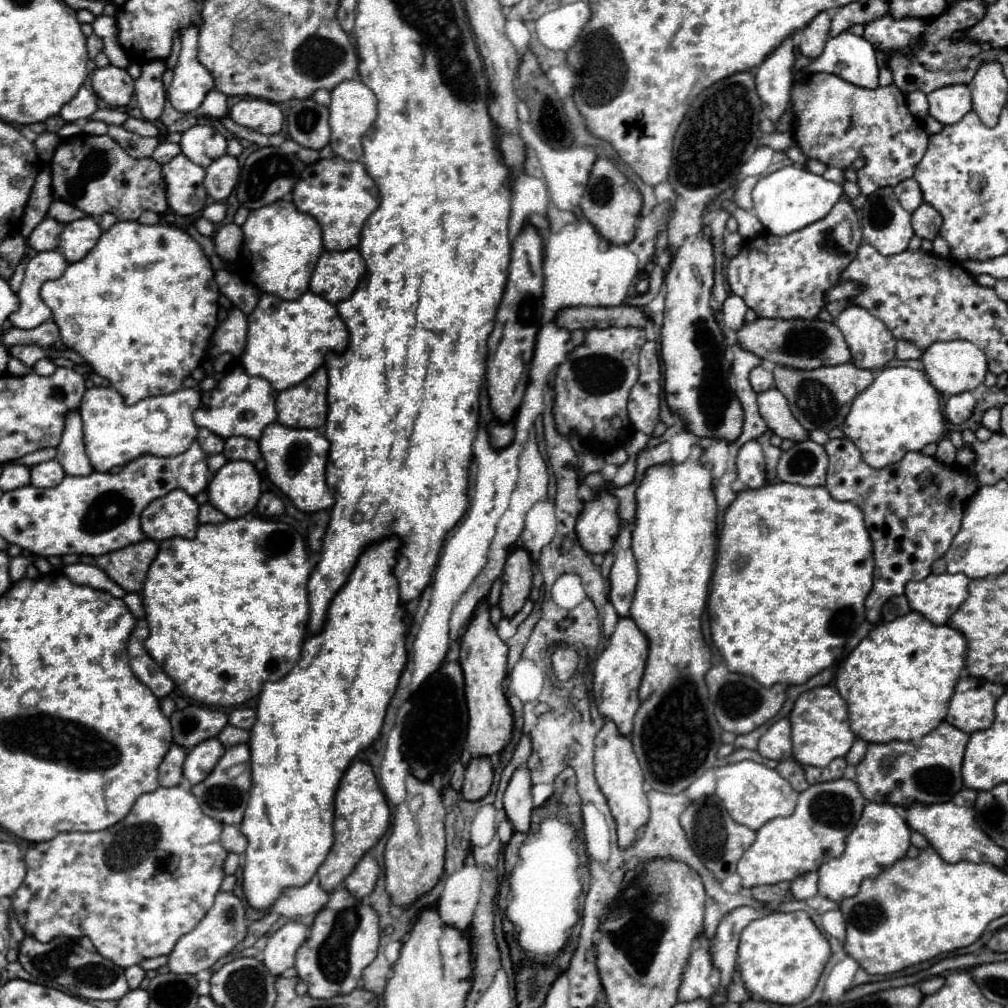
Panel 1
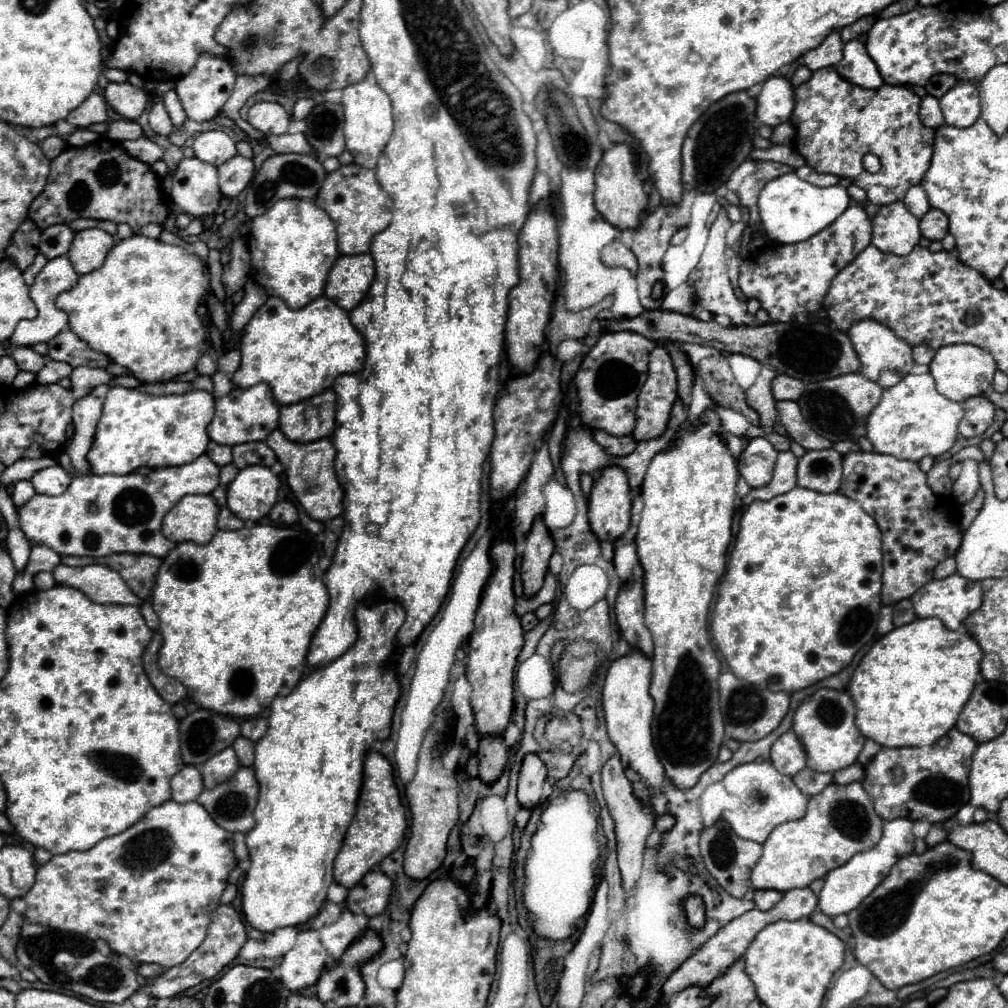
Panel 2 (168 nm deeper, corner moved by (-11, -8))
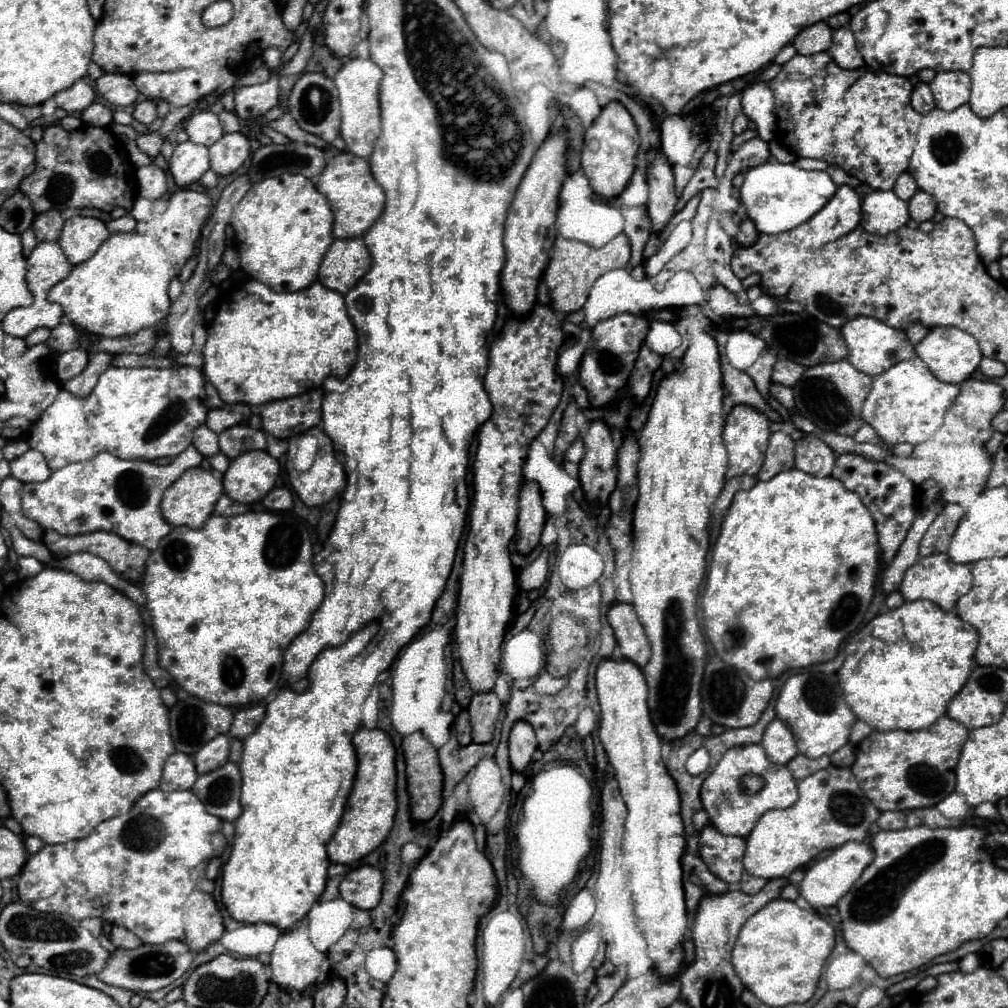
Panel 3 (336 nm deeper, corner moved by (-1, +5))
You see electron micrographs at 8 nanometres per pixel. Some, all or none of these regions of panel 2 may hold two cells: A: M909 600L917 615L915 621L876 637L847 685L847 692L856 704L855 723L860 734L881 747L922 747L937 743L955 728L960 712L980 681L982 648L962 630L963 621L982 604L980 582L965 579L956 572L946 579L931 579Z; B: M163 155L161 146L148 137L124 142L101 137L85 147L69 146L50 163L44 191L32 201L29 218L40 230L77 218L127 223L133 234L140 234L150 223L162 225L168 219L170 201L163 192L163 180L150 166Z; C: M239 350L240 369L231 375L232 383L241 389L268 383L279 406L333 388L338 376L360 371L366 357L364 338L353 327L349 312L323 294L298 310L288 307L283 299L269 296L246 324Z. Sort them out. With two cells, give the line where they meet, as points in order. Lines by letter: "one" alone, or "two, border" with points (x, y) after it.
A: two, border (917, 618), (935, 616), (949, 629), (961, 629)
B: two, border (121, 142), (121, 146), (128, 153), (150, 165)
C: one

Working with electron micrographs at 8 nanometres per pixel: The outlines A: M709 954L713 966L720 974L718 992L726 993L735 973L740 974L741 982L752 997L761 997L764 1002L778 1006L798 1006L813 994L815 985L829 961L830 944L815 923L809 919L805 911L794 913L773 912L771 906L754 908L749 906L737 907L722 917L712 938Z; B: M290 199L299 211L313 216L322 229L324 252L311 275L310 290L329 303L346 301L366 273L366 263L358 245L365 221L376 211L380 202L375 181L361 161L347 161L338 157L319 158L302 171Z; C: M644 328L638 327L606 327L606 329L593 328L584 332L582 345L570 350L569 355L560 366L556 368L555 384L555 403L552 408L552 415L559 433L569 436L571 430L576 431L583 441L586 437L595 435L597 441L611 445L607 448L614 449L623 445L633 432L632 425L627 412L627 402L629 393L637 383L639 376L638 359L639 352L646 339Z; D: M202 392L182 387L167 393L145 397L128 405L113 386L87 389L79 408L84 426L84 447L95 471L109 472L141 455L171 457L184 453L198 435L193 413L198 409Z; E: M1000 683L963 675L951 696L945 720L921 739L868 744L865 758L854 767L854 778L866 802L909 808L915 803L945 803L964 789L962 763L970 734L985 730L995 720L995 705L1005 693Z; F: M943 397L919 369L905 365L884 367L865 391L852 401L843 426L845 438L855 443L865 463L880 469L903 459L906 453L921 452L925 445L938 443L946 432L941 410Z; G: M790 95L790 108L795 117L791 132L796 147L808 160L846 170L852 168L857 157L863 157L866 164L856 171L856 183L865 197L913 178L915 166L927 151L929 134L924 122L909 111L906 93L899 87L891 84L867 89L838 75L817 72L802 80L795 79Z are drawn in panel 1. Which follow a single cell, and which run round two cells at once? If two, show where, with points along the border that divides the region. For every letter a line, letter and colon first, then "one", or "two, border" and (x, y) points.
A: two, border (771, 911), (755, 918), (740, 933), (735, 957), (737, 972)
B: two, border (357, 248), (340, 250), (324, 250)
C: one
D: one
E: two, border (944, 720), (957, 727), (969, 734)
F: one
G: one

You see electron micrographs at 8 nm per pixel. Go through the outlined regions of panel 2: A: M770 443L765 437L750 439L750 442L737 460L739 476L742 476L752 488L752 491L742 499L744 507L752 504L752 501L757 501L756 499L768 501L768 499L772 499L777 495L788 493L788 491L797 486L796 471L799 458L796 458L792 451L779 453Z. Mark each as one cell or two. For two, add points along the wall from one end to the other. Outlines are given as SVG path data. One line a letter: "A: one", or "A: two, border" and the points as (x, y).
A: two, border (779, 453), (773, 466), (771, 479), (763, 486), (752, 488)

